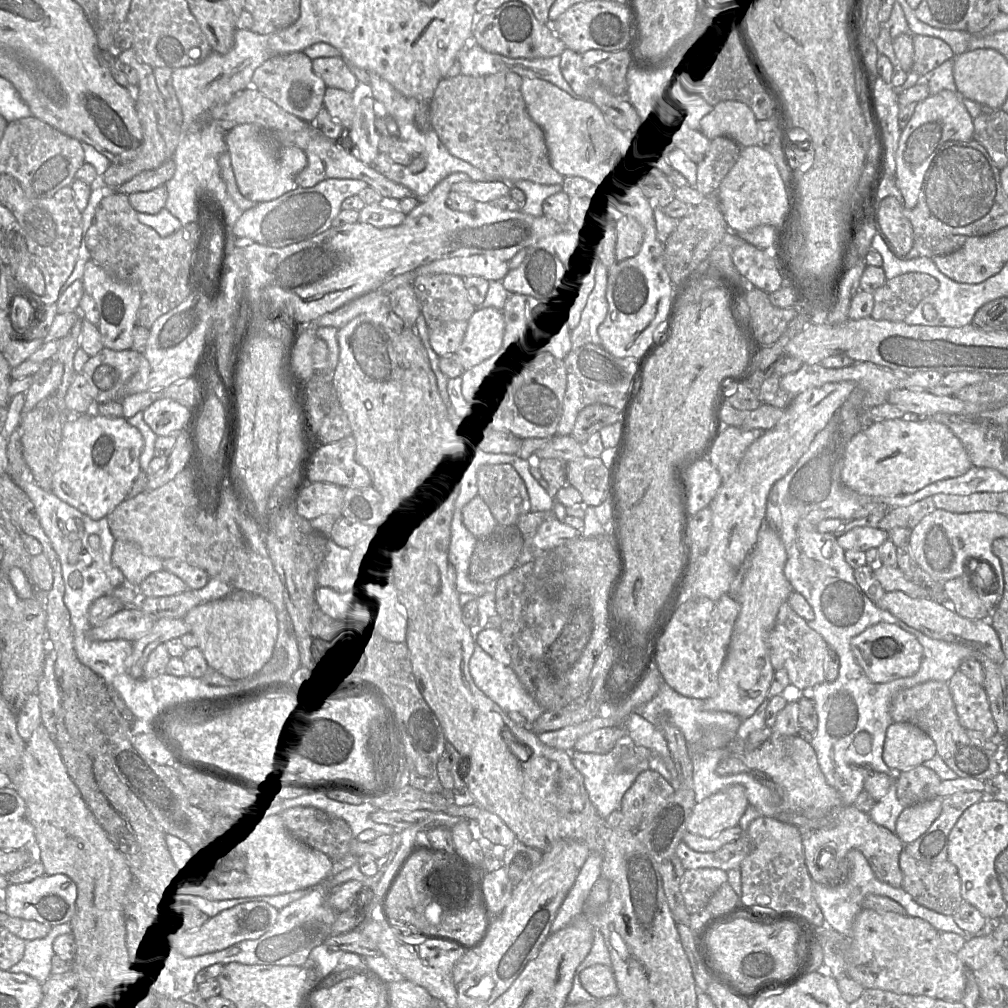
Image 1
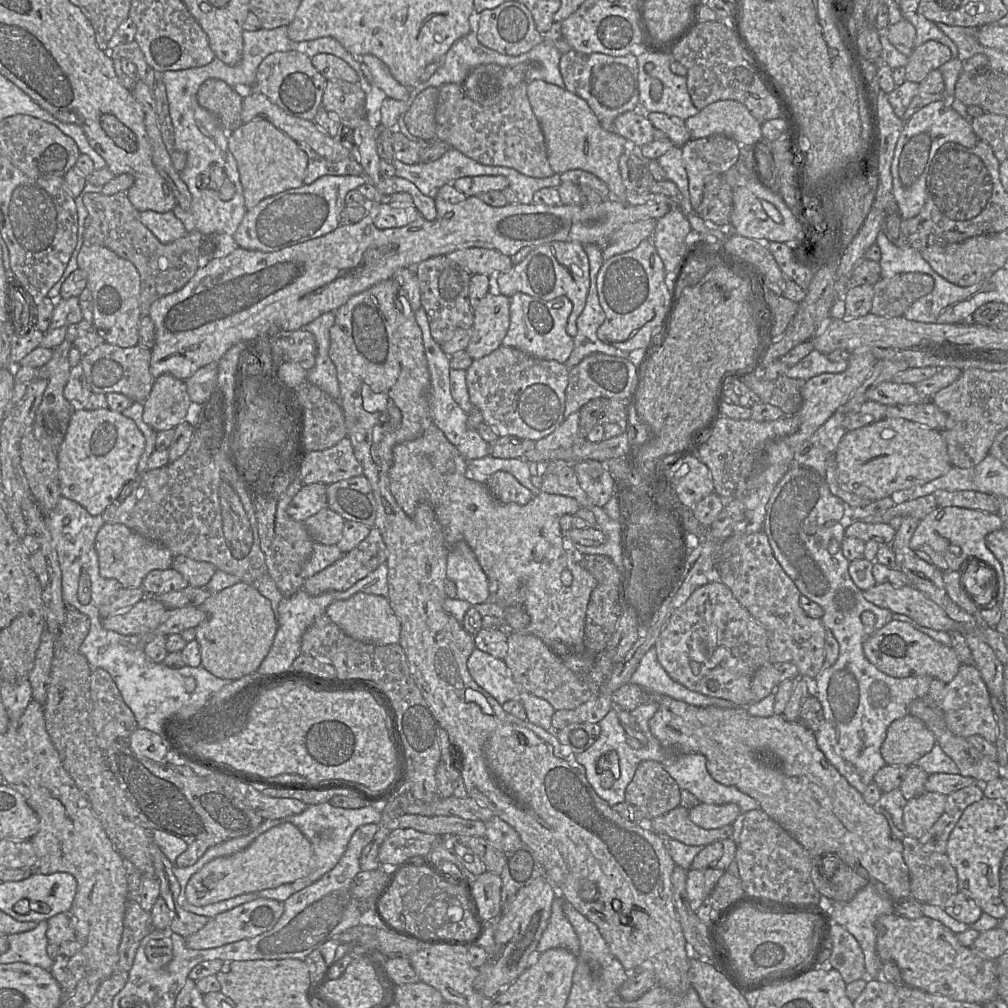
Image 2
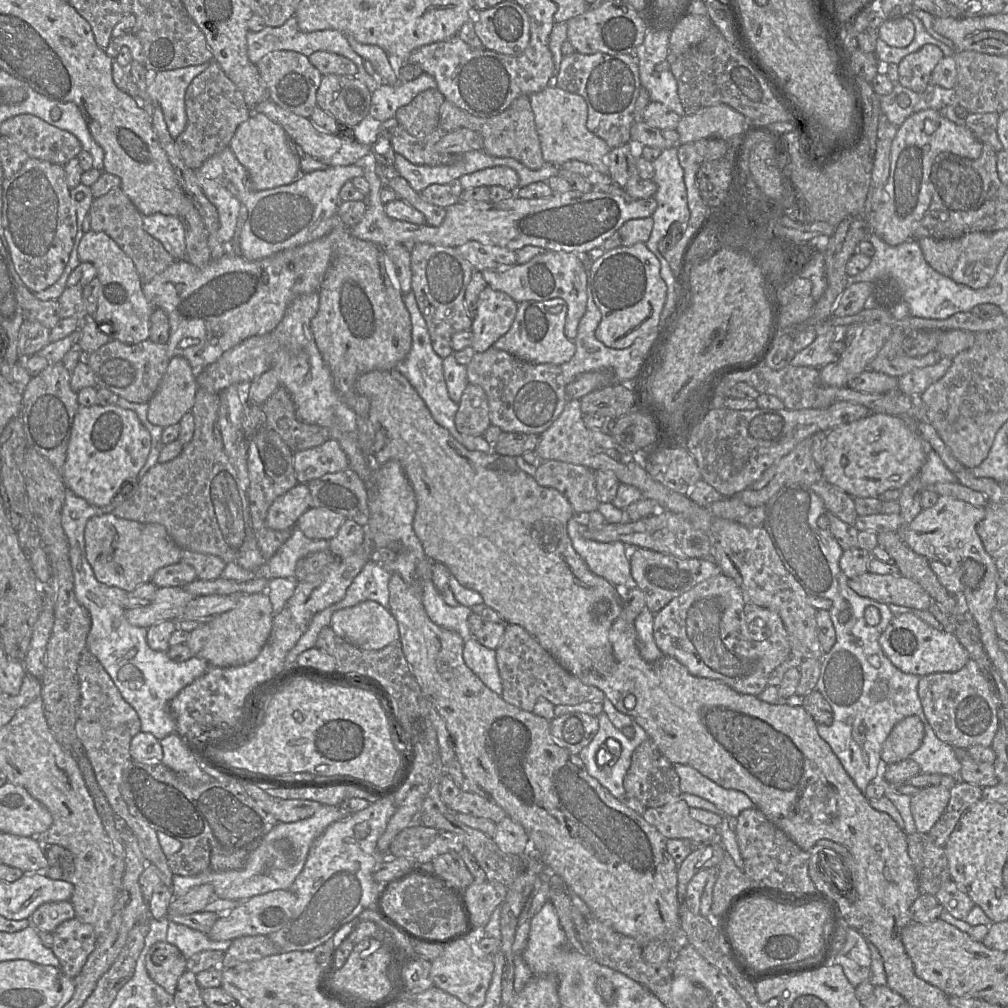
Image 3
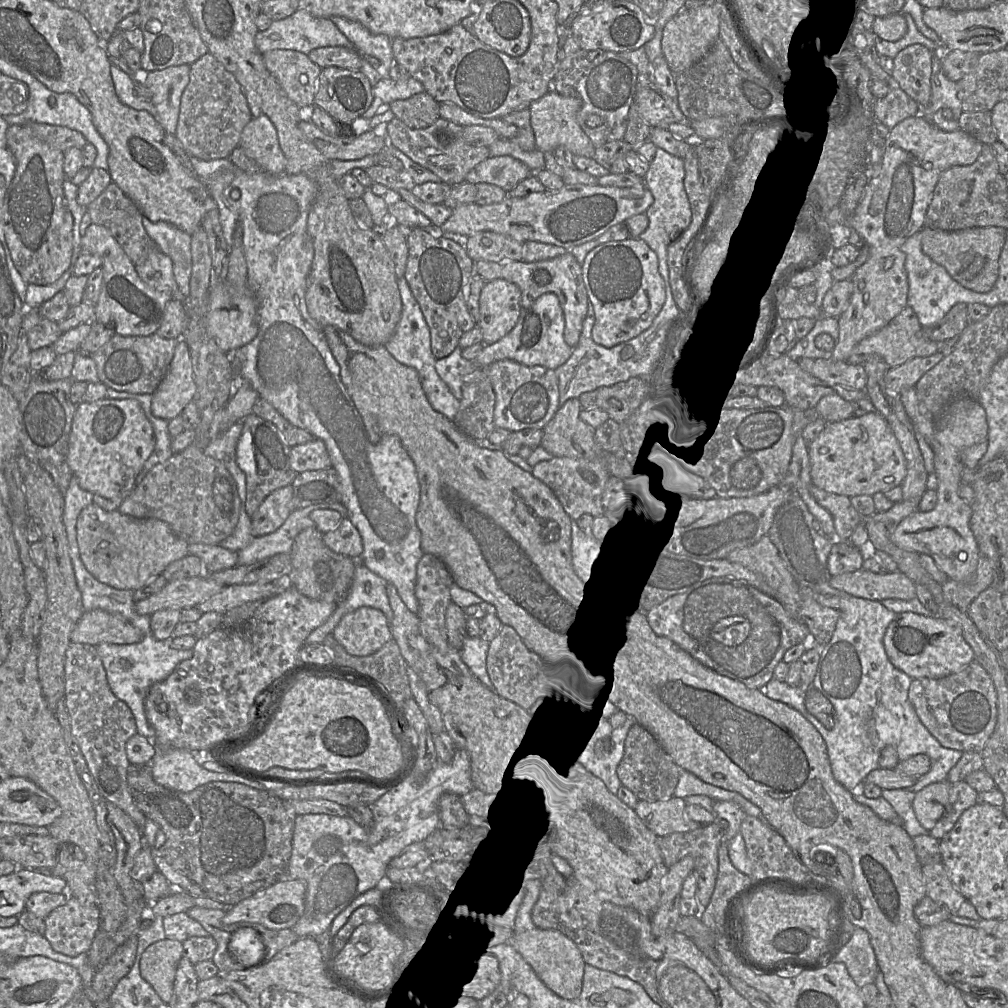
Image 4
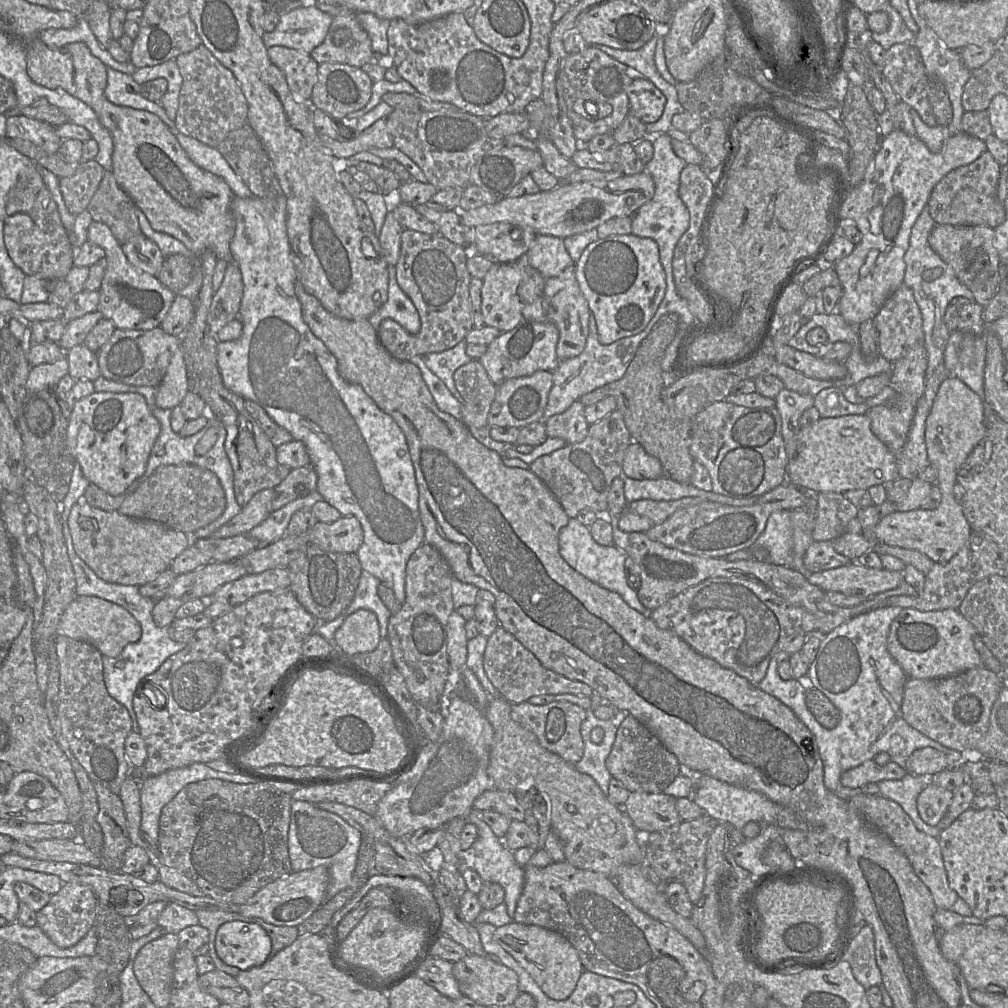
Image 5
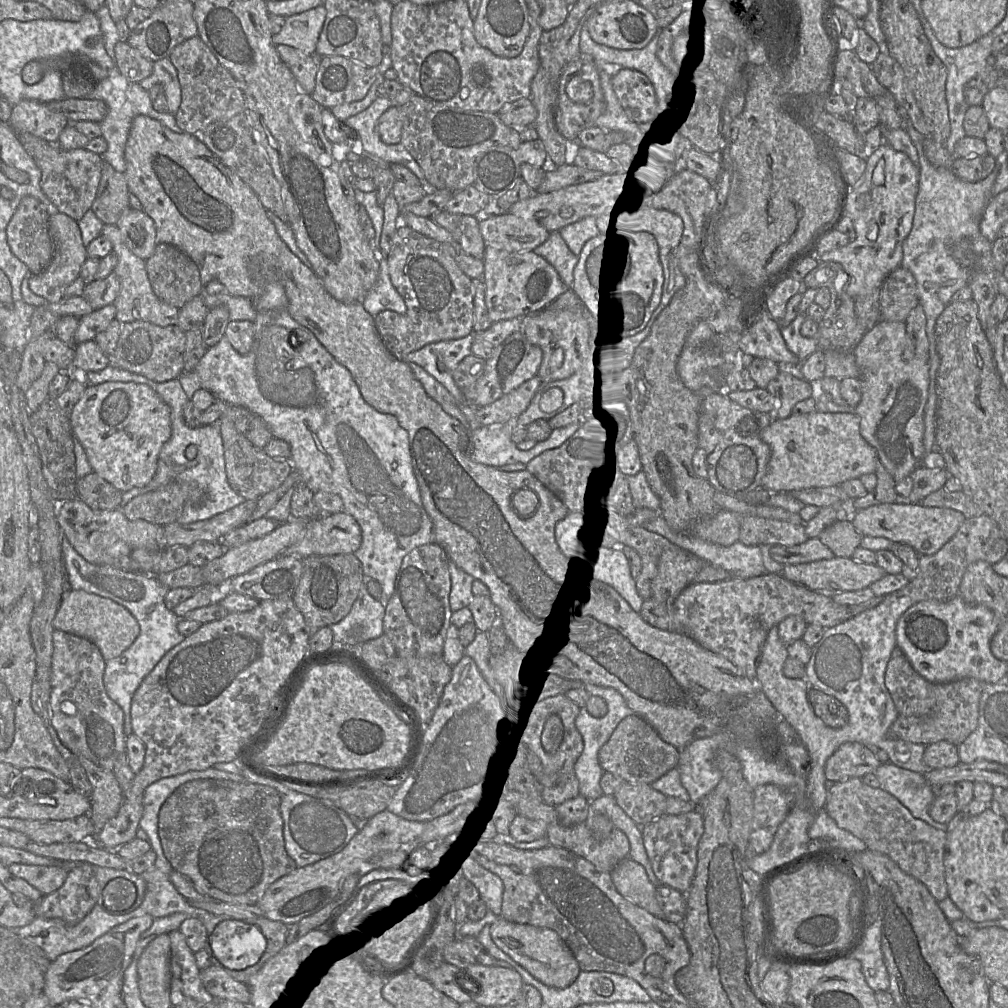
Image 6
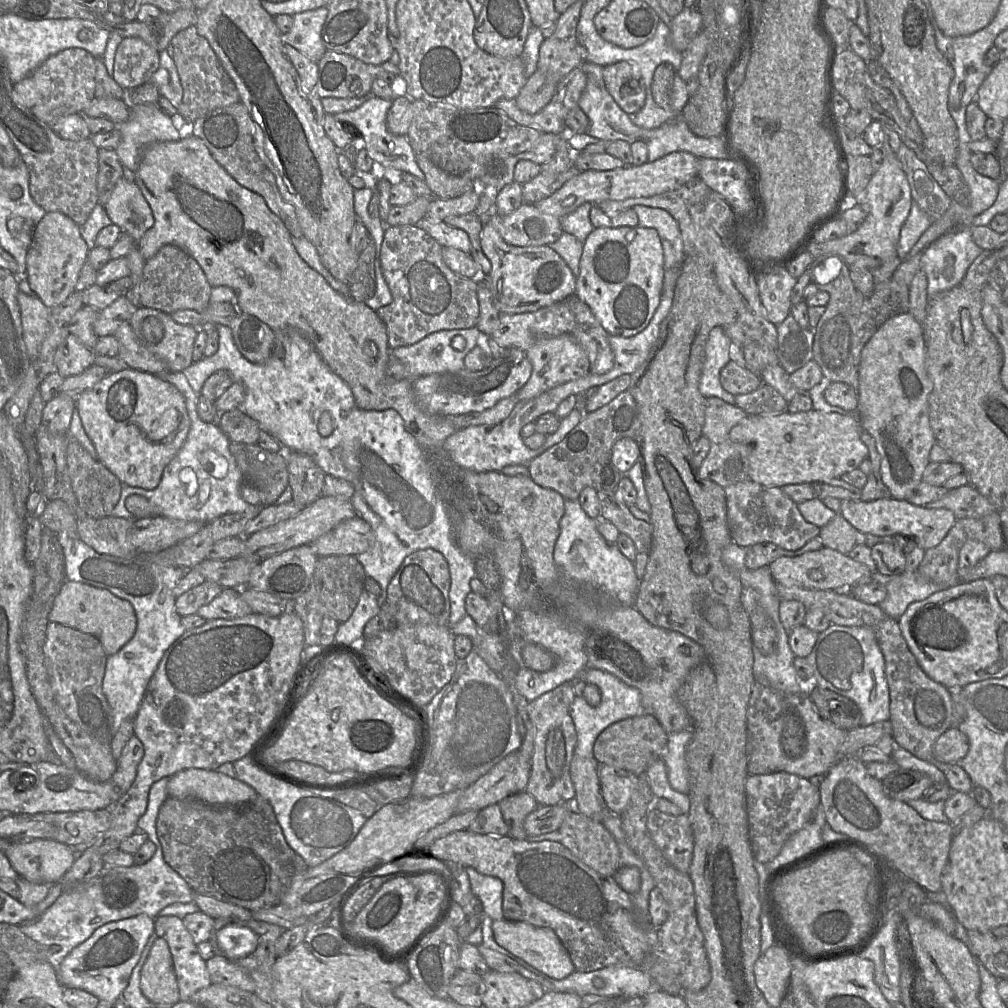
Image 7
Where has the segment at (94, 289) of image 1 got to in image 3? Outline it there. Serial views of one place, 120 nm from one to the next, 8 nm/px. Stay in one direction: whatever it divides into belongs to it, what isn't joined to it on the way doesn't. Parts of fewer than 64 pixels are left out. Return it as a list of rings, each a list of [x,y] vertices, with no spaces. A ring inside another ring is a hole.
[[[92,230],[87,231],[86,233],[84,233],[83,237],[80,240],[79,246],[78,246],[78,257],[80,262],[89,262],[92,263],[94,265],[94,267],[96,268],[96,277],[98,278],[99,282],[100,282],[100,286],[99,286],[99,291],[98,291],[98,298],[97,298],[97,308],[95,313],[92,315],[92,318],[94,319],[94,321],[101,326],[99,326],[100,330],[104,333],[110,333],[108,331],[106,331],[106,325],[109,323],[110,325],[108,325],[108,327],[110,327],[110,329],[112,329],[111,334],[112,334],[112,339],[114,340],[118,340],[121,341],[125,344],[137,344],[139,342],[142,342],[144,340],[149,339],[149,331],[150,331],[150,316],[152,314],[152,312],[154,311],[154,307],[148,302],[148,300],[146,299],[146,297],[143,294],[142,291],[142,283],[140,281],[139,275],[136,271],[136,268],[134,266],[133,261],[122,251],[122,249],[104,232],[95,232]]]

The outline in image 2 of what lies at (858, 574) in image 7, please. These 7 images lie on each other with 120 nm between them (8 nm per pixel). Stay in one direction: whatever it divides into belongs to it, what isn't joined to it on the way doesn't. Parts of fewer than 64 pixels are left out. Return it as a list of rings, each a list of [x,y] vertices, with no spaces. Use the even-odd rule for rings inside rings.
[[[890,583],[875,584],[870,589],[865,590],[863,596],[877,607],[888,609],[893,613],[904,614],[921,626],[947,633],[950,631],[961,631],[963,633],[963,627],[958,622],[949,618],[934,601],[909,584],[900,588],[896,588]]]

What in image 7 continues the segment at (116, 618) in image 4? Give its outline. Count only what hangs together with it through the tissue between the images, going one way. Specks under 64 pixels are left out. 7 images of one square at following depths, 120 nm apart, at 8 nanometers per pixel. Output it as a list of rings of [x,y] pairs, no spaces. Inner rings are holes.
[[[66,580],[55,597],[48,614],[49,622],[57,622],[99,639],[107,656],[117,653],[135,634],[137,617],[132,604],[108,590],[81,582]]]

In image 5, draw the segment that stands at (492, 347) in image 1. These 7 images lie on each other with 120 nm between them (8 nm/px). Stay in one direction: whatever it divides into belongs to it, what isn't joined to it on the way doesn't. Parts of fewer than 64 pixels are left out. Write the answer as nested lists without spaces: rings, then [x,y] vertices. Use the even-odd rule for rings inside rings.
[[[524,259],[509,263],[494,262],[482,280],[481,313],[485,326],[494,327],[501,333],[514,329],[523,319],[522,311],[543,293],[545,279],[541,273],[531,267]]]

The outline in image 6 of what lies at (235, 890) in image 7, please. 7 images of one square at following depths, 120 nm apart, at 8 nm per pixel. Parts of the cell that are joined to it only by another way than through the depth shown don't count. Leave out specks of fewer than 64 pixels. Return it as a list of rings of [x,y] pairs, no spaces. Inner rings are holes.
[[[213,779],[189,781],[175,789],[159,810],[158,835],[164,856],[171,864],[173,870],[190,879],[196,887],[201,889],[210,898],[229,904],[257,905],[272,883],[298,868],[295,861],[287,854],[285,849],[280,804],[281,797],[279,792],[270,786]]]

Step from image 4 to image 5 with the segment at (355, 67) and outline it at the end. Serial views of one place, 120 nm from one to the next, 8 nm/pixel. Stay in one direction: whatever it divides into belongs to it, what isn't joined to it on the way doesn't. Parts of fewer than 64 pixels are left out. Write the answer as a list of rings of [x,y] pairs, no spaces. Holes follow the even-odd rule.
[[[357,13],[333,17],[324,41],[309,54],[318,64],[342,63],[361,68],[371,61],[371,40],[357,20]]]

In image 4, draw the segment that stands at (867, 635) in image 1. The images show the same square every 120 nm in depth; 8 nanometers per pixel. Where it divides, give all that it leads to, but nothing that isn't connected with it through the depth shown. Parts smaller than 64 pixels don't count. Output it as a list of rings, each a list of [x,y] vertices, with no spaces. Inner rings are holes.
[[[912,612],[897,614],[884,635],[884,648],[891,663],[913,679],[943,678],[975,661],[974,652],[961,630],[940,616],[927,617]]]

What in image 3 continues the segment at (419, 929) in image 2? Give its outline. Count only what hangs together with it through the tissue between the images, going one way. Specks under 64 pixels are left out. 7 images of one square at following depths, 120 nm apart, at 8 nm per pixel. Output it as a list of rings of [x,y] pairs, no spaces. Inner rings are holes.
[[[411,872],[391,885],[383,894],[379,906],[390,920],[416,935],[446,939],[468,930],[468,924],[458,899],[441,882],[430,878],[423,872]]]

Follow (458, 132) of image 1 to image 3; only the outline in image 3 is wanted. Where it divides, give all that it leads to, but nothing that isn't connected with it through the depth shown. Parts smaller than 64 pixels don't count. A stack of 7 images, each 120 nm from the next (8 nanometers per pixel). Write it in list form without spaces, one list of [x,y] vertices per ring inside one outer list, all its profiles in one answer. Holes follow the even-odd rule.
[[[521,95],[506,110],[489,118],[471,115],[451,102],[444,100],[440,107],[438,127],[446,133],[461,128],[478,132],[483,138],[482,150],[485,153],[494,157],[513,158],[530,170],[539,170],[545,164],[528,95]]]

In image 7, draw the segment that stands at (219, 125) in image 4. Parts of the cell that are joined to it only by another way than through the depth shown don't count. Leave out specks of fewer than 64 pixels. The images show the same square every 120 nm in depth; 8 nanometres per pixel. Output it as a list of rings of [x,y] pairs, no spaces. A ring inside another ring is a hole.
[[[196,25],[179,31],[171,39],[166,51],[176,65],[183,88],[182,102],[177,110],[183,121],[192,124],[215,109],[240,101],[235,83],[224,70],[208,41],[198,34]]]

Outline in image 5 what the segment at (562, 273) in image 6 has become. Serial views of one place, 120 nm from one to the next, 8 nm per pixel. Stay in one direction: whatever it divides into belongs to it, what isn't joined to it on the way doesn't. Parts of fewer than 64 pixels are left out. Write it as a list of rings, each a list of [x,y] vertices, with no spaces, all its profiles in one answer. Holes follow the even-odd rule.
[[[537,235],[524,260],[544,278],[556,277],[566,268],[575,265],[563,239],[550,235]]]

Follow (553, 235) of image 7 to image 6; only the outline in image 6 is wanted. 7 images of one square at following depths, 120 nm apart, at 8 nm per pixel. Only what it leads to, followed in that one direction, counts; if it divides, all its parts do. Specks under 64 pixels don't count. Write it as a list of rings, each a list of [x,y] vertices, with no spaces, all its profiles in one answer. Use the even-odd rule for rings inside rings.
[[[509,212],[479,221],[479,229],[485,246],[511,253],[533,251],[550,235],[536,219],[523,219]]]

